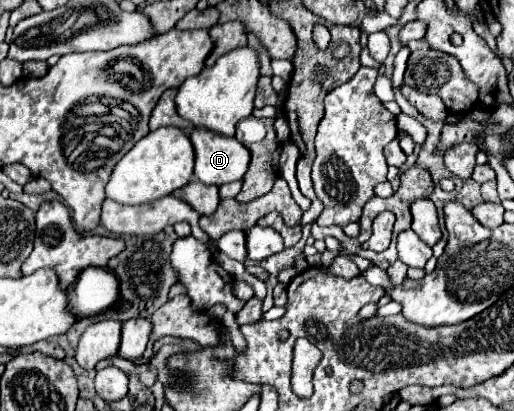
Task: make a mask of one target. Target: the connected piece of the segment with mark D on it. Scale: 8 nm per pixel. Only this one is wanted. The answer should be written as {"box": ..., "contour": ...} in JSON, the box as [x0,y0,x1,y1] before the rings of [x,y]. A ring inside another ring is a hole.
{"box":[190,130,250,186],"contour":[[[192,130],[190,142],[196,154],[196,180],[208,186],[222,186],[244,178],[250,164],[250,152],[236,138],[216,136],[214,132],[204,130]]]}

